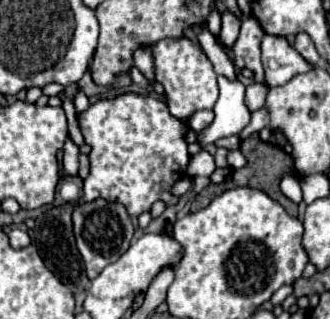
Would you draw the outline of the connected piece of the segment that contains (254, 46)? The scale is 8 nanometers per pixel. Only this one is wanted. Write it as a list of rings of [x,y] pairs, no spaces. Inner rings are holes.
[[[249,17],[241,23],[241,33],[239,39],[233,47],[233,63],[237,67],[247,67],[255,73],[253,81],[265,83],[263,75],[263,65],[261,65],[261,39],[263,39],[263,29],[261,25]]]

